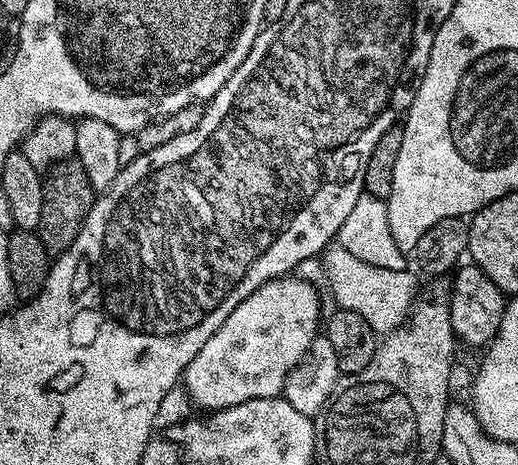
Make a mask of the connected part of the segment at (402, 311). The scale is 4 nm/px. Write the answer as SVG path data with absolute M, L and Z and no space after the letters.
M341 244L328 246L321 255L321 261L327 282L331 285L331 294L335 297L334 305L357 312L375 329L376 335L386 336L407 321L417 298L415 278L410 269L373 268L373 264L365 264L365 260L357 260L357 256L345 252Z

